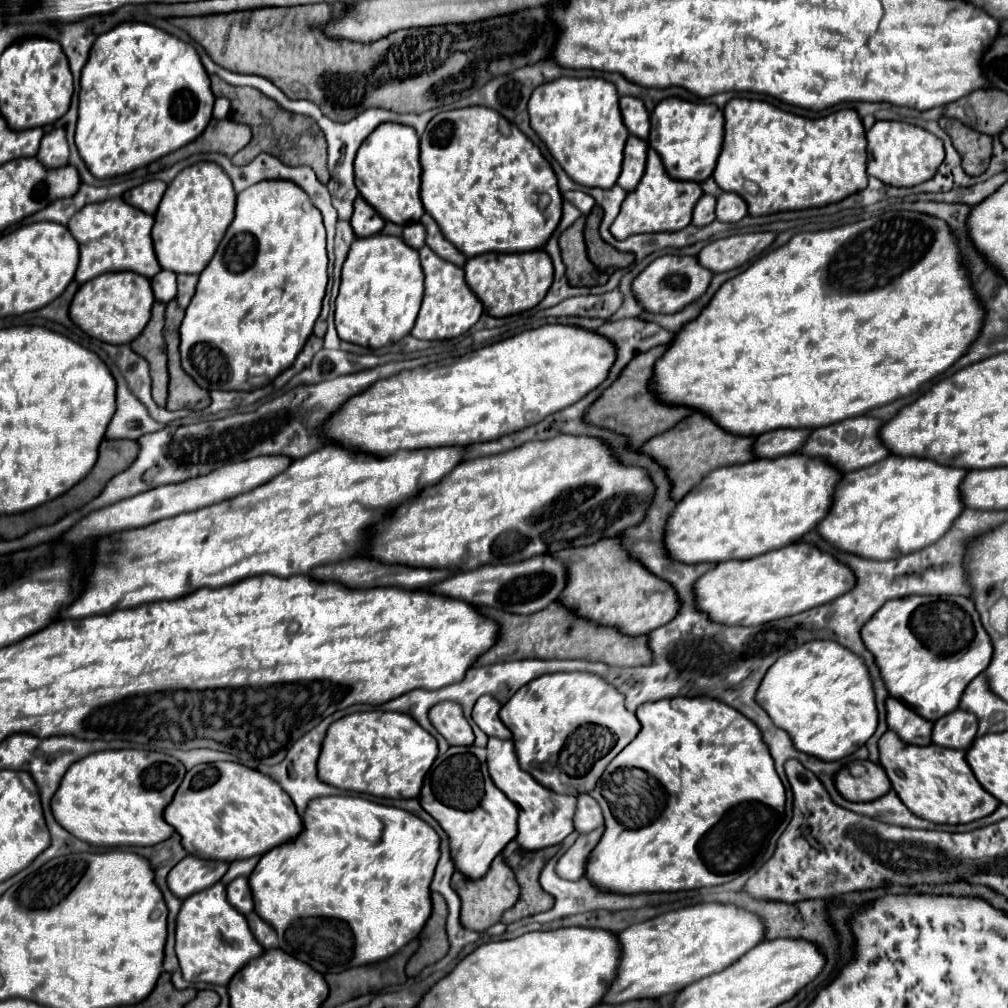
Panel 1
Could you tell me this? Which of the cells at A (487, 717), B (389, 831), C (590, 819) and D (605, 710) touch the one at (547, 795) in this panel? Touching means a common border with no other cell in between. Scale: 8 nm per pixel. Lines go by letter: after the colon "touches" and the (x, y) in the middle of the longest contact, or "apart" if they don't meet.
A: touches (499, 737)
B: apart
C: touches (574, 814)
D: touches (534, 777)

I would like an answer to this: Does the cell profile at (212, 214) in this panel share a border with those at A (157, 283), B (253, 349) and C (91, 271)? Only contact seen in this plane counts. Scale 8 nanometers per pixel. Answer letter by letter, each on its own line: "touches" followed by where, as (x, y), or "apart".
A: touches (171, 270)
B: touches (224, 234)
C: touches (153, 245)

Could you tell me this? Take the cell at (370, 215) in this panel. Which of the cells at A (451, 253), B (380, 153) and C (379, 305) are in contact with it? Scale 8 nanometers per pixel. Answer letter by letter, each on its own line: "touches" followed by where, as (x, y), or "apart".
A: apart
B: touches (373, 207)
C: touches (368, 236)

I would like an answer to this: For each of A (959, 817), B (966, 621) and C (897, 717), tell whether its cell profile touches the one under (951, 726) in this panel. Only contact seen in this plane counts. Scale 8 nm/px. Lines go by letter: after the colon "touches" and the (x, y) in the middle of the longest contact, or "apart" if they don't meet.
A: touches (948, 747)
B: touches (946, 714)
C: touches (931, 733)

